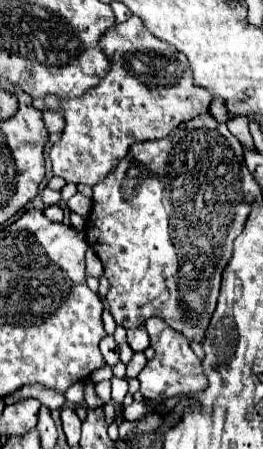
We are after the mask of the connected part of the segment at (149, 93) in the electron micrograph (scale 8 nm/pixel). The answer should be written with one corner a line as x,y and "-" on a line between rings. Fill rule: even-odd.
129,16
105,32
101,48
111,62
111,70
99,86
69,102
45,96
47,108
61,108
65,114
65,132
49,154
53,172
73,184
99,184
127,156
131,144
165,138
181,122
205,114
211,104
209,90
193,82
187,56
147,32
139,16

